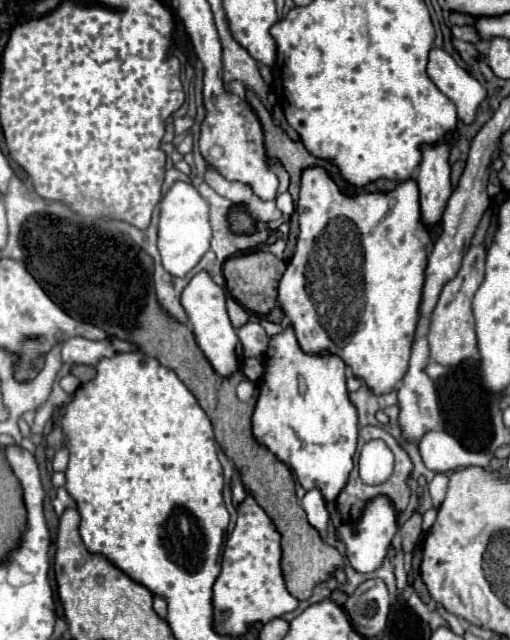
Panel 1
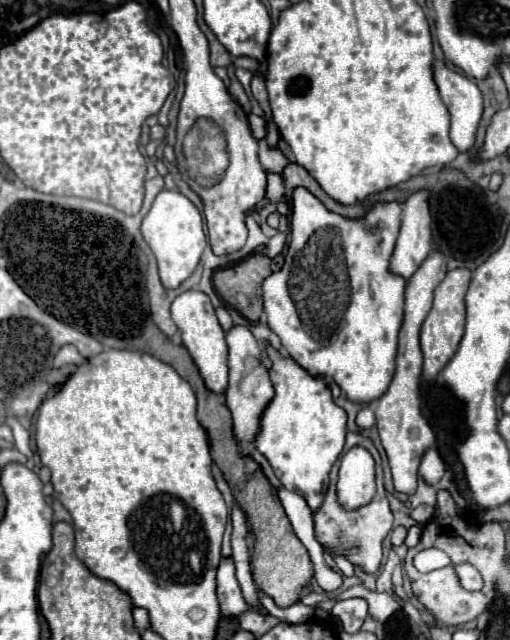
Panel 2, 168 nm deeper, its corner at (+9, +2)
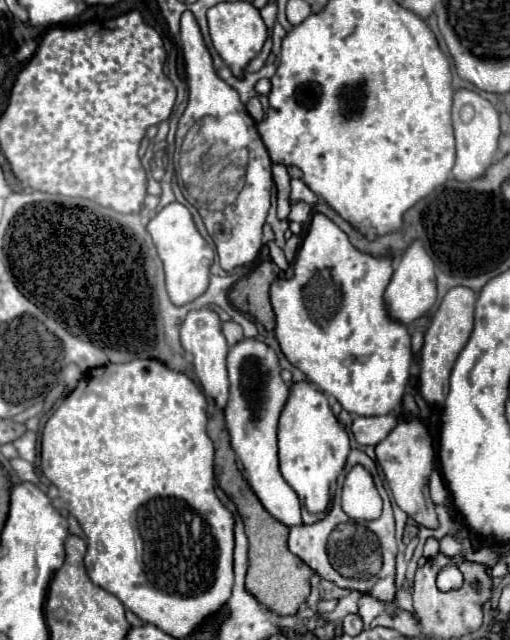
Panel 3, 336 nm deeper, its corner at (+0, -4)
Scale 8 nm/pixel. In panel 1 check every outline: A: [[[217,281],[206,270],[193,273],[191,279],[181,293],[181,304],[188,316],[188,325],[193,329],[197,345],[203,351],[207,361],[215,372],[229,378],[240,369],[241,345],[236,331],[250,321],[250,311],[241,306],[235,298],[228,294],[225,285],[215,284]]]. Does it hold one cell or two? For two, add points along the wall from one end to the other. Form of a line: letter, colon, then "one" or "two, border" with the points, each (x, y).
A: two, border (229, 294), (225, 299), (226, 312), (230, 324), (236, 330)

